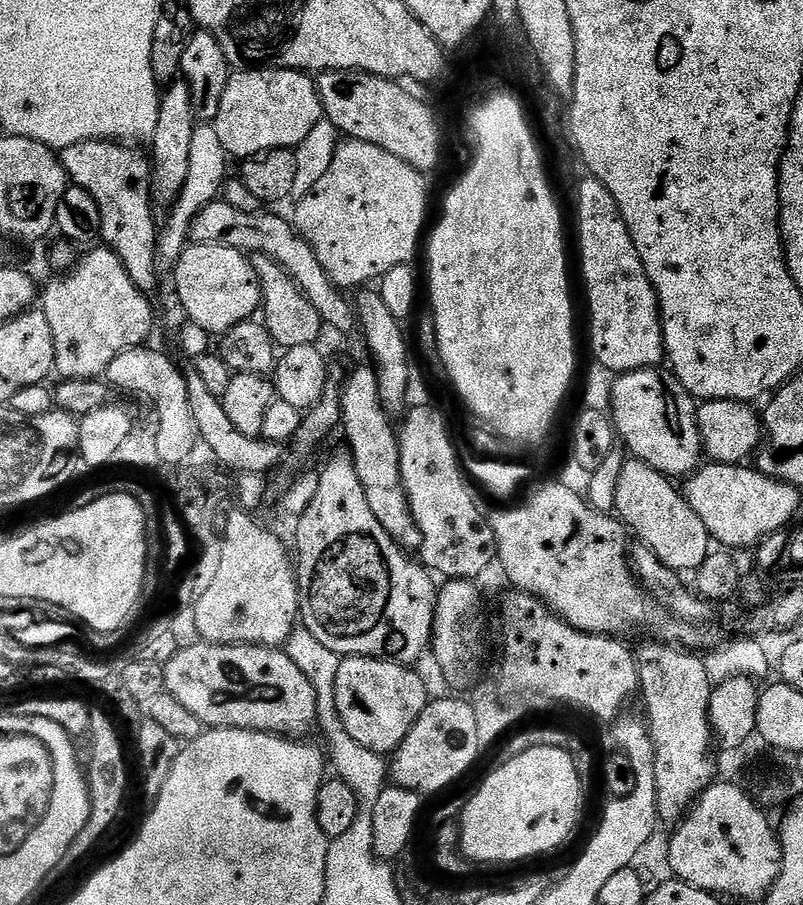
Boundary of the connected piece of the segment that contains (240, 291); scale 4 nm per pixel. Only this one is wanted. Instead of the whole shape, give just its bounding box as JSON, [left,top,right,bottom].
[174,243,261,334]

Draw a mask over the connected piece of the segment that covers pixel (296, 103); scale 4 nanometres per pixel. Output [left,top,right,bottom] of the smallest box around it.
[214,68,325,158]

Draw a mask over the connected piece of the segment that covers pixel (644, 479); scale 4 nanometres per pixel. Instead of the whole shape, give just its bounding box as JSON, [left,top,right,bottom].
[615,458,710,574]

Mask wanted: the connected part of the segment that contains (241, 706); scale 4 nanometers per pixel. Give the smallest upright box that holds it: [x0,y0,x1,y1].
[165,642,316,738]

